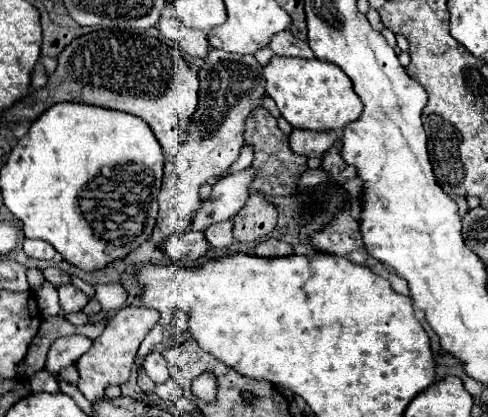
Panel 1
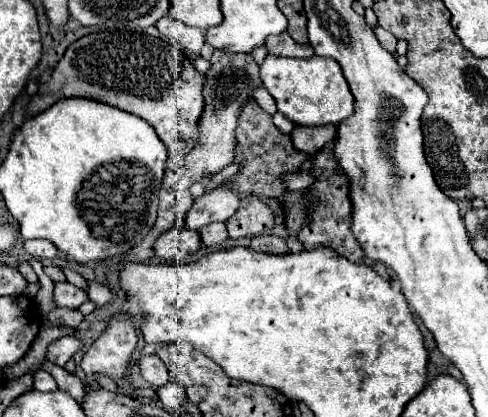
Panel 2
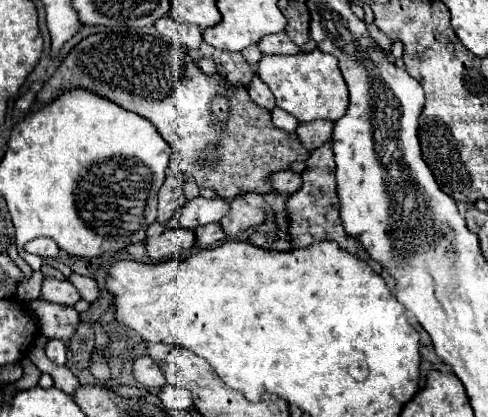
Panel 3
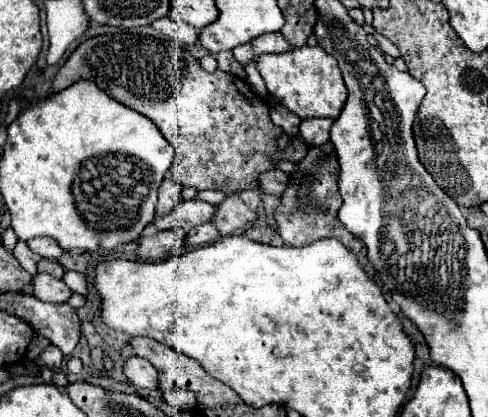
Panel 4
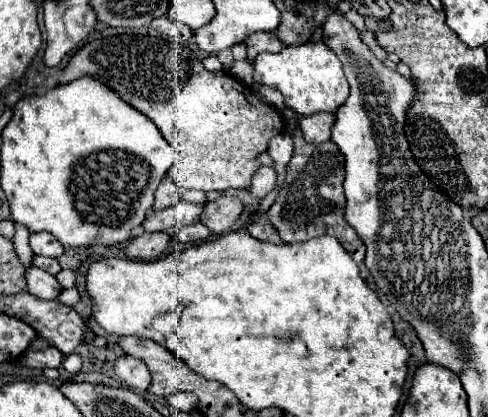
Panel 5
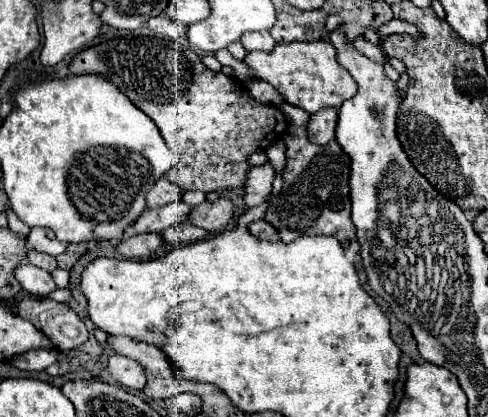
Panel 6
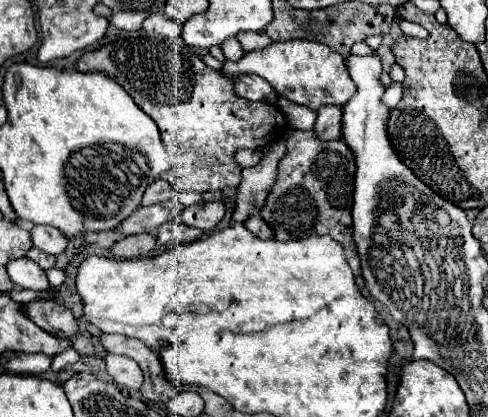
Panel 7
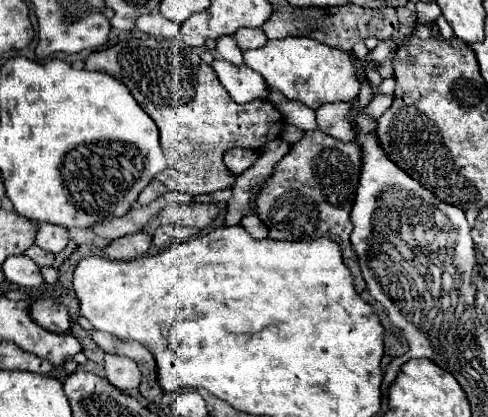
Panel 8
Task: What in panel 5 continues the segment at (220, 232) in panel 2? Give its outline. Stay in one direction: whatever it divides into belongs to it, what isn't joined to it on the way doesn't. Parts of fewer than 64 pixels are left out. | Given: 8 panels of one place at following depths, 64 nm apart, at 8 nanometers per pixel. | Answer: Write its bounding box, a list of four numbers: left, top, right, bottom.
[174,222,212,246]

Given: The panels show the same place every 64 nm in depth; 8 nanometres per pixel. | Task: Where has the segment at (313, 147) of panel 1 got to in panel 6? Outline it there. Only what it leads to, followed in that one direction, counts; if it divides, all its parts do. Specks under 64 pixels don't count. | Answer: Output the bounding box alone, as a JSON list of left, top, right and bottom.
[308,108,338,144]

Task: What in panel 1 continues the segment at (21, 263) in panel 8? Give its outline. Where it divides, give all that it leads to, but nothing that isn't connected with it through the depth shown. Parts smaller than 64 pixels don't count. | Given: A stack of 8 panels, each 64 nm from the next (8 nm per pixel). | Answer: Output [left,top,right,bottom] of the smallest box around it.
[58,284,90,312]

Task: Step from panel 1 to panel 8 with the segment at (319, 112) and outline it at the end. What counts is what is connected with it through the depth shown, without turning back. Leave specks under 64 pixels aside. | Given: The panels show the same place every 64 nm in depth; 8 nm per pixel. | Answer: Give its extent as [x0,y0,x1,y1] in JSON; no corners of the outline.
[244,36,360,110]

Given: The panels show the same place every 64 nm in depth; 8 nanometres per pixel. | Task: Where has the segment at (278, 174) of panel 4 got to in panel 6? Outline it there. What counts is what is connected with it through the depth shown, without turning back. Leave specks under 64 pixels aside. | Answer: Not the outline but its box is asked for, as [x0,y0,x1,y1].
[244,160,276,210]

